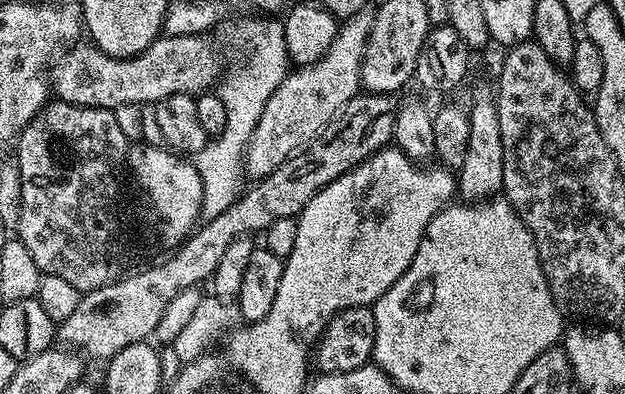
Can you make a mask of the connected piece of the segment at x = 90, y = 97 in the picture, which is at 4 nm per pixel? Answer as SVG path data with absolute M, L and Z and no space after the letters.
M161 34L146 50L129 59L110 57L91 41L77 41L67 51L65 59L57 58L51 64L50 87L59 102L83 107L113 109L135 103L155 105L174 93L195 97L215 88L222 74L221 56L204 35L174 37Z

